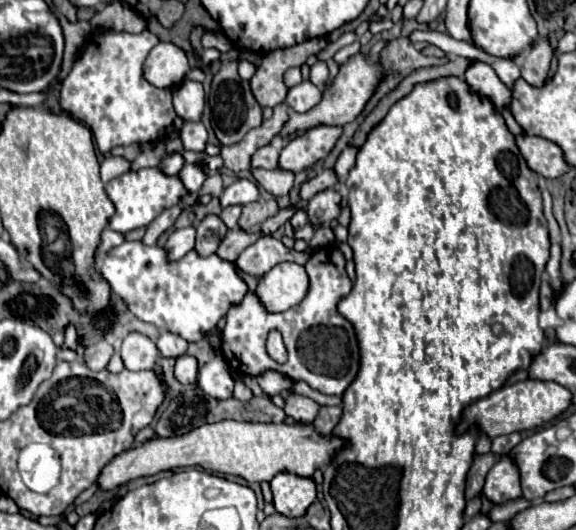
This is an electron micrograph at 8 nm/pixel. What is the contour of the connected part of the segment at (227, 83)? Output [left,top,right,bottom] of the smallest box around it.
[209,49,263,145]

